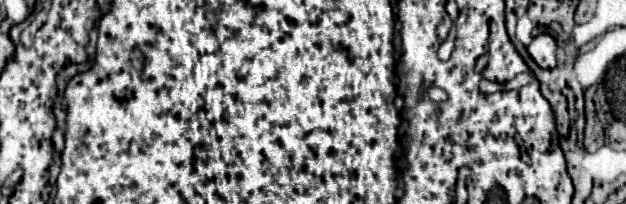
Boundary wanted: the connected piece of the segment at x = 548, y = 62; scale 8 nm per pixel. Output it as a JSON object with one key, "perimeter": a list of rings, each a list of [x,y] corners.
{"perimeter":[[[541,34],[531,40],[527,46],[527,52],[531,58],[541,66],[541,68],[555,68],[555,54],[557,54],[557,44],[551,36]]]}

